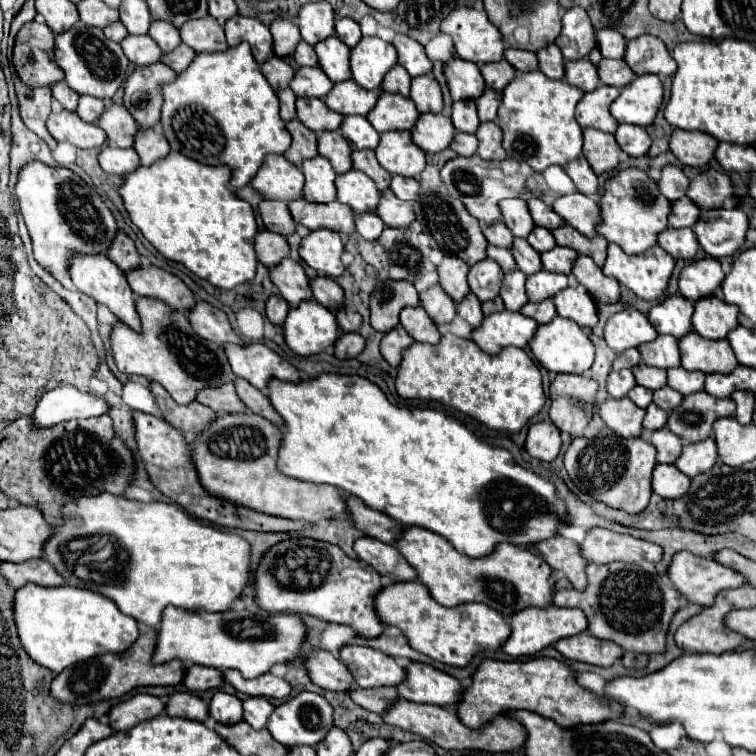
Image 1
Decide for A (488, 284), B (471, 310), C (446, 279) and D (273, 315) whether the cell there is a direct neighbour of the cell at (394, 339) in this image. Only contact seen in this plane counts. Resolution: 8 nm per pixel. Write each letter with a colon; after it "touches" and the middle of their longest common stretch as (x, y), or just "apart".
A: apart
B: apart
C: apart
D: apart

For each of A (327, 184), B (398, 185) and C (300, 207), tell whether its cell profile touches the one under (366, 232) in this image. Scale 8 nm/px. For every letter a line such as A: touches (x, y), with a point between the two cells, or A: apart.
A: apart
B: apart
C: touches (354, 222)

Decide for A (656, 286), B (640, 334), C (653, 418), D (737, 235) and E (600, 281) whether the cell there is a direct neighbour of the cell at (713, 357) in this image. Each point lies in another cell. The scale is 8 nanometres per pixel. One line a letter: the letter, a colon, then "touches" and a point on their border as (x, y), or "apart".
A: apart
B: apart
C: apart
D: apart
E: apart

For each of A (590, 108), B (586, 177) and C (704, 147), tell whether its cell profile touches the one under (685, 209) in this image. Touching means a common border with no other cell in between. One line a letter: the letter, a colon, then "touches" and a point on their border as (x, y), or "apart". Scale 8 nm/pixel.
A: apart
B: apart
C: apart

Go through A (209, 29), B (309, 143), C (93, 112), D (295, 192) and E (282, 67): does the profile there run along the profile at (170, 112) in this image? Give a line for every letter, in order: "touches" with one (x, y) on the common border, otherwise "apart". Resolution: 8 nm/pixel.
A: touches (212, 52)
B: touches (290, 138)
C: apart
D: touches (262, 162)
E: touches (266, 79)

